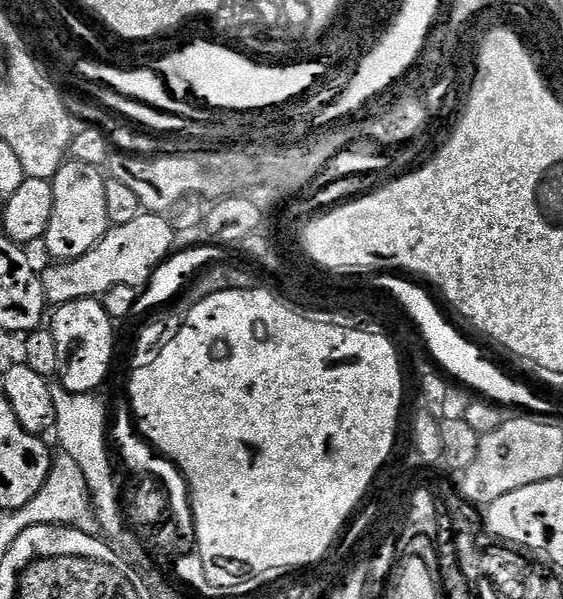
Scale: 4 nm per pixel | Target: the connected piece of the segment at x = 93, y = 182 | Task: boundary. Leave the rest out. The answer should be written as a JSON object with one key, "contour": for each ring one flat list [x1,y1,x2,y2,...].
{"contour":[[74,161,64,162,53,180,53,217,49,217,49,229,45,236,47,251,55,261,76,259,98,245,109,230,105,209,104,172,93,165]]}

